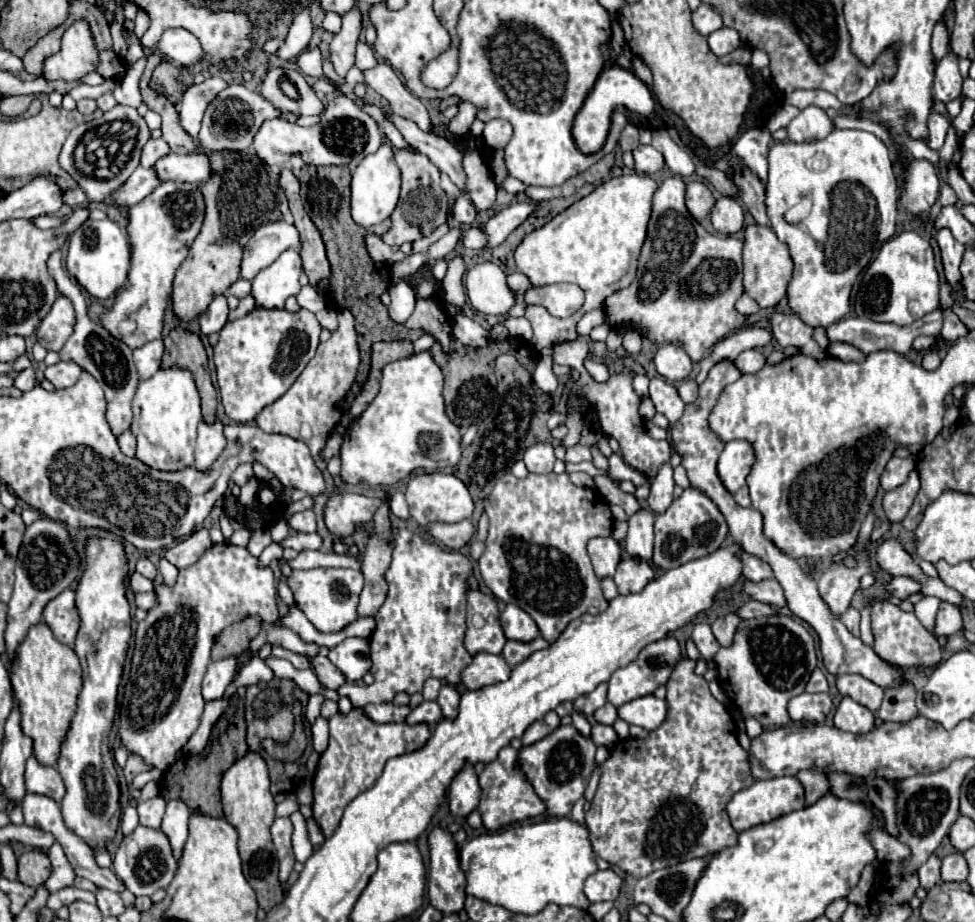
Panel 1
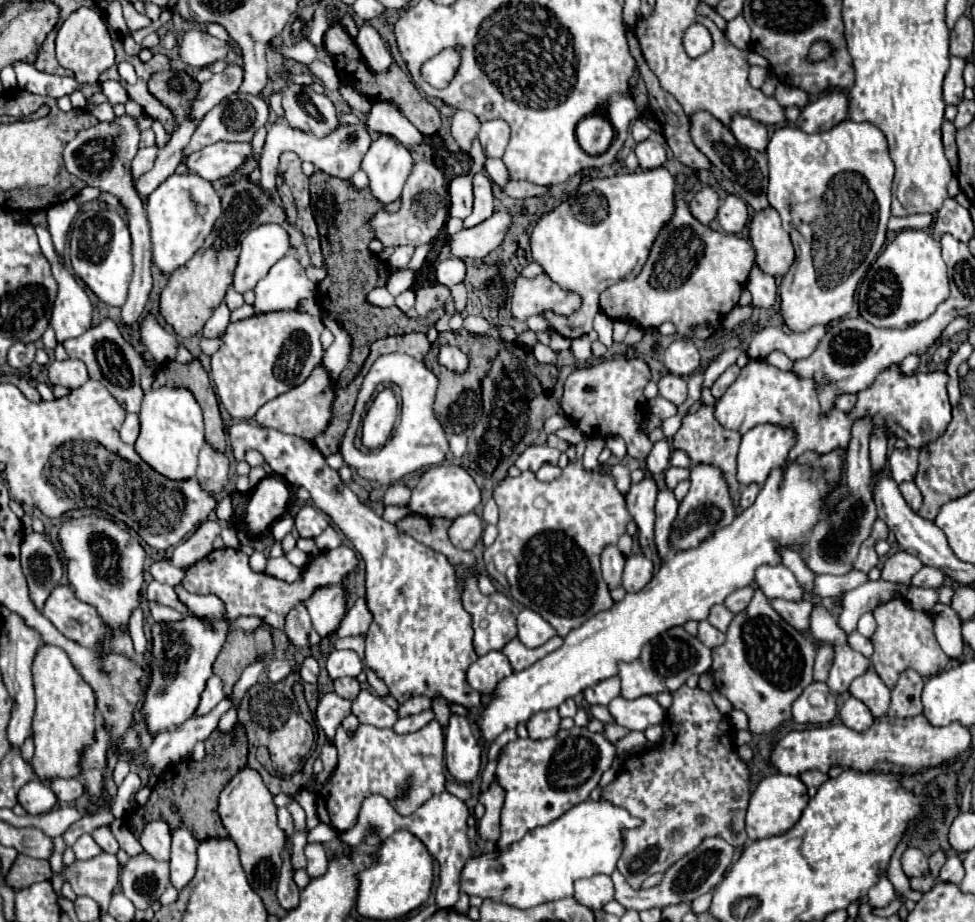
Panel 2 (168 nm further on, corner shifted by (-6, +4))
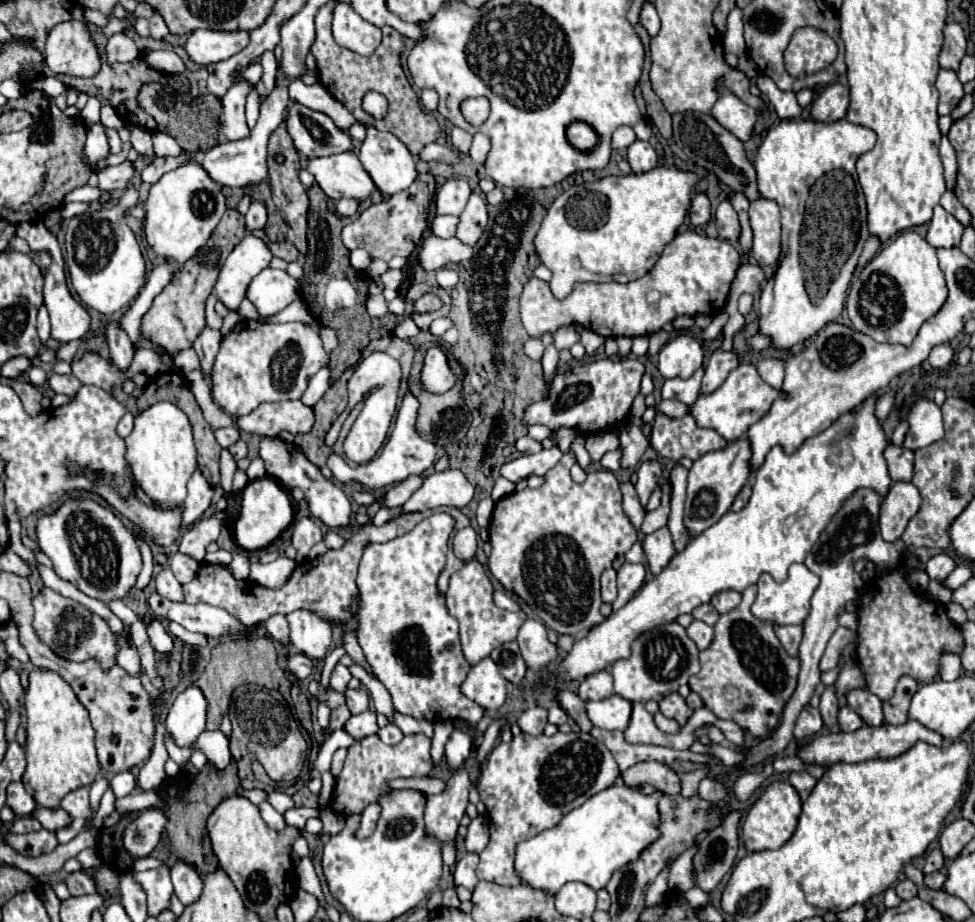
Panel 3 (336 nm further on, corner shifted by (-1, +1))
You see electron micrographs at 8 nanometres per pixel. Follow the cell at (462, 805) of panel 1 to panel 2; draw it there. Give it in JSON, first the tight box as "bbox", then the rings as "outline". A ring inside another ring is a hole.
{"bbox":[444,712,480,784],"outline":[[[450,712],[444,732],[446,738],[446,766],[448,772],[462,784],[470,784],[480,774],[480,744],[472,732],[466,716]]]}

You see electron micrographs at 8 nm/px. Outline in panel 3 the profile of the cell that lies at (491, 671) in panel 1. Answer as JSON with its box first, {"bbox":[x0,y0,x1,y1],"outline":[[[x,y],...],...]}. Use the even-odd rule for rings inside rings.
{"bbox":[461,657,507,711],"outline":[[[487,657],[471,667],[467,679],[461,685],[461,691],[481,709],[495,711],[505,703],[505,683],[507,681],[501,677],[497,665]]]}

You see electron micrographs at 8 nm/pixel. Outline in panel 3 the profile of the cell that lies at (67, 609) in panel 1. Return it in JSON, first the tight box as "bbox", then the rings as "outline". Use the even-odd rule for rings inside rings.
{"bbox":[33,587,121,671],"outline":[[[43,587],[39,595],[33,597],[33,629],[37,637],[63,659],[75,663],[83,663],[85,659],[97,659],[103,671],[109,671],[109,667],[117,663],[117,653],[119,653],[117,641],[121,635],[113,633],[103,617],[91,613],[87,607],[63,597],[61,593],[49,587]]]}

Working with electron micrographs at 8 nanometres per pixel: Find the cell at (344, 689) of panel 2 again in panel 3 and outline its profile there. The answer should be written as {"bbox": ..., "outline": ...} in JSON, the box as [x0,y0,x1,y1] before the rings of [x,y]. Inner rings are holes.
{"bbox":[345,689,369,715],"outline":[[[347,689],[345,697],[347,697],[347,707],[353,715],[359,715],[361,711],[369,709],[369,693],[365,689]]]}

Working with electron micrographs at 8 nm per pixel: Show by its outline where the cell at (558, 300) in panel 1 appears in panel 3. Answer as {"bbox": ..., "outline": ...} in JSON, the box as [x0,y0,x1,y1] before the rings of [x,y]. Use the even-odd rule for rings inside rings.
{"bbox":[521,231,741,339],"outline":[[[685,231],[675,235],[647,275],[629,283],[577,283],[577,287],[559,301],[551,293],[549,283],[531,277],[521,293],[521,321],[535,339],[573,323],[579,323],[601,337],[651,335],[679,315],[717,315],[725,307],[739,265],[741,255],[731,243]]]}

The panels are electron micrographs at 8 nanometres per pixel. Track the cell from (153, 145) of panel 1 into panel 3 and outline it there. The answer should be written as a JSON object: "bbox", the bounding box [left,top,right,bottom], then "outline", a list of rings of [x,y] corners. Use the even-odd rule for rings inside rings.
{"bbox":[99,161,135,191],"outline":[[[123,161],[115,167],[107,167],[99,173],[99,189],[101,191],[115,191],[115,189],[125,189],[133,177],[135,169],[129,161]]]}

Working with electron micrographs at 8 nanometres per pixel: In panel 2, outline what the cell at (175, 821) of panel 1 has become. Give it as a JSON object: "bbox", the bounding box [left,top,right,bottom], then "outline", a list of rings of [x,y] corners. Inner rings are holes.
{"bbox":[170,824,198,890],"outline":[[[178,824],[172,830],[172,852],[170,852],[170,878],[172,886],[182,890],[196,872],[196,848],[198,840],[194,834],[184,826]]]}

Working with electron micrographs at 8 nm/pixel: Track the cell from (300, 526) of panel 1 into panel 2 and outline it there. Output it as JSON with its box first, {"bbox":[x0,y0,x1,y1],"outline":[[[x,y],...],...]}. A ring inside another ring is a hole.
{"bbox":[296,504,330,538],"outline":[[[308,504],[296,514],[296,530],[298,530],[300,538],[318,536],[328,524],[330,524],[328,516],[322,510],[318,510],[314,506],[308,506]]]}

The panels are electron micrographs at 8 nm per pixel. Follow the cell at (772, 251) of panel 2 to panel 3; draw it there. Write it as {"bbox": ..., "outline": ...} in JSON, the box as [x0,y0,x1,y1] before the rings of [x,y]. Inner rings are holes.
{"bbox":[749,197,781,267],"outline":[[[765,197],[751,201],[749,221],[753,229],[751,255],[761,267],[777,265],[781,253],[781,225],[777,203]]]}

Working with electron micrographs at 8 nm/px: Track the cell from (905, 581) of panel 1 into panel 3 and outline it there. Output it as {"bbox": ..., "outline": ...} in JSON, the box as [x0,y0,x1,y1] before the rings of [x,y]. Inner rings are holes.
{"bbox":[927,553,955,581],"outline":[[[939,553],[939,555],[935,555],[935,557],[931,557],[929,561],[927,561],[927,575],[929,575],[929,579],[935,579],[935,581],[945,581],[947,579],[947,575],[955,569],[955,559],[951,557],[951,555],[947,555],[947,553]]]}

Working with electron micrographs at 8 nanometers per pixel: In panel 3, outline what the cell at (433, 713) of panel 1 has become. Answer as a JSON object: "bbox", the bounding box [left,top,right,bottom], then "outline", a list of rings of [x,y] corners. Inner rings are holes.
{"bbox":[377,723,403,745],"outline":[[[393,723],[385,725],[383,729],[379,729],[377,735],[379,735],[379,739],[381,739],[383,743],[387,743],[387,745],[395,745],[395,743],[399,743],[399,741],[403,739],[401,729],[399,729],[397,725],[393,725]]]}

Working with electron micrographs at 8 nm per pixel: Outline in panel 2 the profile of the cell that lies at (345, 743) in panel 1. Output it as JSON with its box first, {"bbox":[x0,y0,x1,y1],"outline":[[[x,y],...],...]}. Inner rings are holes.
{"bbox":[316,720,446,832],"outline":[[[432,720],[414,734],[396,734],[392,728],[376,728],[370,724],[360,724],[356,732],[348,734],[338,726],[334,742],[338,748],[338,766],[324,790],[316,794],[316,808],[320,822],[338,832],[346,832],[356,824],[364,798],[372,794],[382,794],[402,816],[408,816],[430,796],[446,788],[446,780],[442,780],[444,730],[438,720]],[[404,784],[408,784],[408,794],[398,798]]]}

